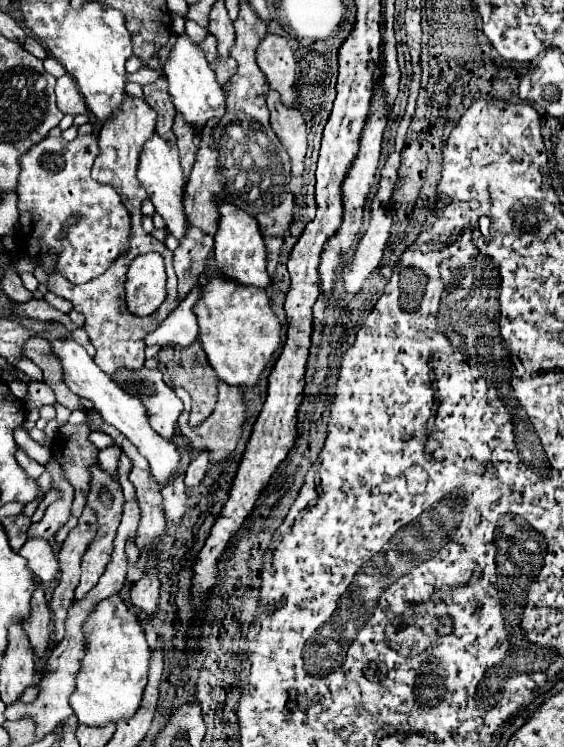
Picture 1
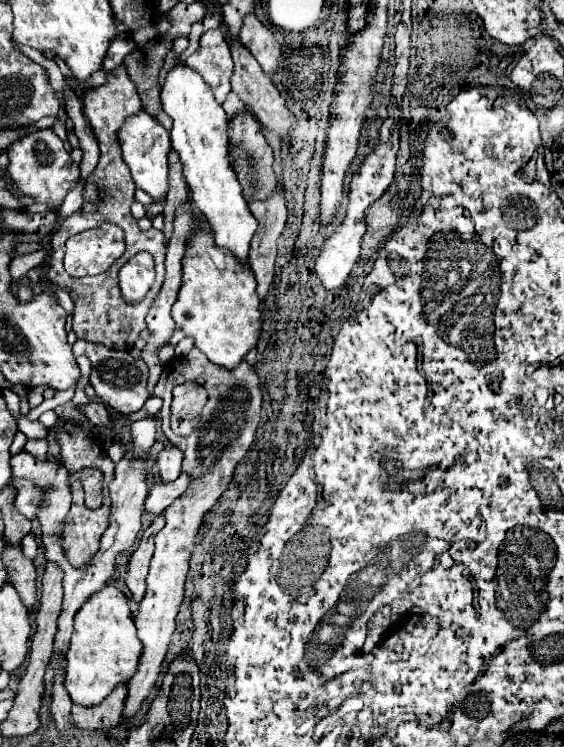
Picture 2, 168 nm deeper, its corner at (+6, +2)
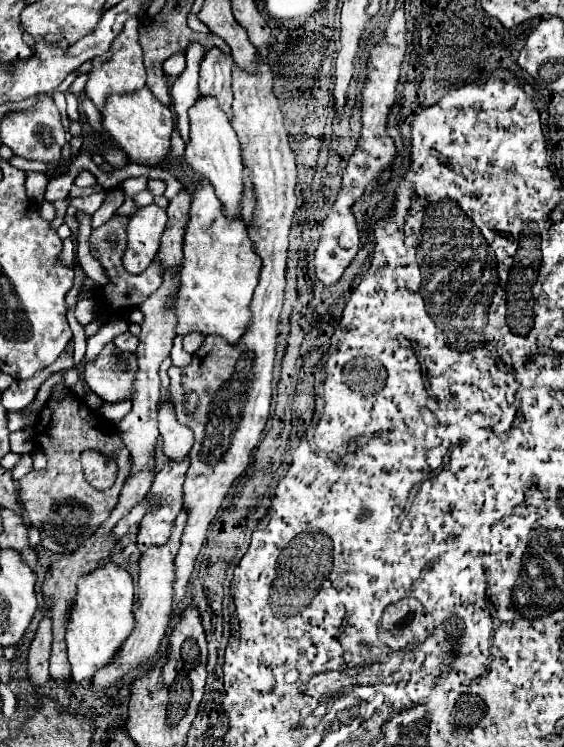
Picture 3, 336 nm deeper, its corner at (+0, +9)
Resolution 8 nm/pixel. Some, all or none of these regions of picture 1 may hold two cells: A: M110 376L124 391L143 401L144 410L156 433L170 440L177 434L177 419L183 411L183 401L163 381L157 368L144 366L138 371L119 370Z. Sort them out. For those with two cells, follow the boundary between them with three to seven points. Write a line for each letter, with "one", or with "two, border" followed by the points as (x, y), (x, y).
A: one

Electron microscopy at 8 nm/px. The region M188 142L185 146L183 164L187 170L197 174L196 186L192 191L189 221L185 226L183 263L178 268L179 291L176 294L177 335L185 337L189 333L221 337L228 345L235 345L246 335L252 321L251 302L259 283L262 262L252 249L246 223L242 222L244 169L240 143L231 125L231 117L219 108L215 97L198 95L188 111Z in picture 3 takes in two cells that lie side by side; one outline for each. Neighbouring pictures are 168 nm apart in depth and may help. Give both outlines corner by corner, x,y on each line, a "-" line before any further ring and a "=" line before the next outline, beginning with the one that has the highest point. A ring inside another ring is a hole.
198,95
188,111
188,142
185,146
183,164
187,170
197,174
195,178
208,181
214,189
215,195
220,200
224,217
232,220
242,219
242,204
244,185
244,169
240,143
237,133
231,125
231,117
219,108
215,97
=
197,178
192,191
192,204
189,221
185,226
183,263
178,268
179,291
176,294
177,335
185,337
189,333
221,337
228,345
235,345
246,335
252,321
251,302
257,283
259,283
262,262
252,249
248,238
246,223
242,219
232,220
224,217
222,205
208,181

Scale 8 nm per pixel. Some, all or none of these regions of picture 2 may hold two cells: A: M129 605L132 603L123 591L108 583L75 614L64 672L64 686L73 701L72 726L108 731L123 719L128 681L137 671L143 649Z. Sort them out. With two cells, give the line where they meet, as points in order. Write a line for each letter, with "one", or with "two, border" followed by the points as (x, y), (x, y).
A: two, border (127, 682), (119, 683), (99, 703), (87, 707), (78, 703), (73, 704)

